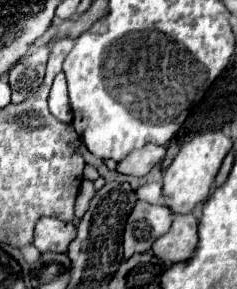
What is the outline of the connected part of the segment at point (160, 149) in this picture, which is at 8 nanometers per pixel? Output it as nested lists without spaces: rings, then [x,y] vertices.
[[[147,144],[139,150],[129,152],[121,162],[117,162],[117,172],[119,174],[129,174],[129,176],[145,176],[149,170],[165,156],[165,146],[155,146]]]

